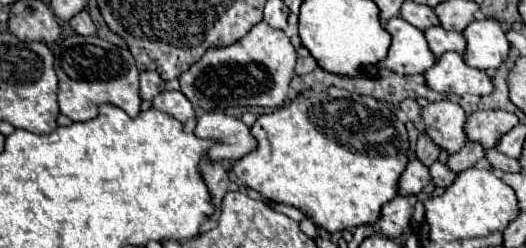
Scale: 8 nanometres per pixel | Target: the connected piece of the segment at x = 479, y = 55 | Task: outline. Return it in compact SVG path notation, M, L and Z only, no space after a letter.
M485 18L471 22L465 32L467 50L465 50L465 62L473 68L489 70L499 68L507 56L509 56L509 40L505 38L505 30L499 20Z

